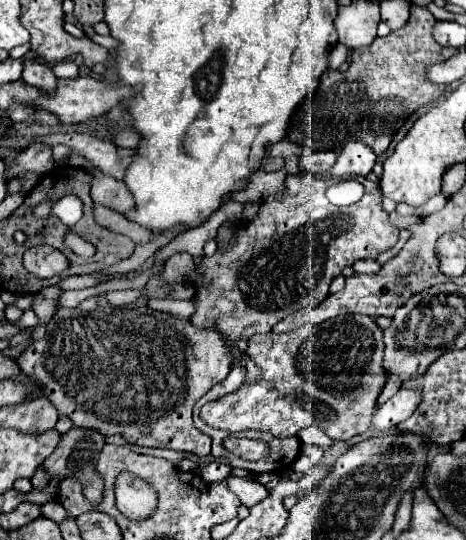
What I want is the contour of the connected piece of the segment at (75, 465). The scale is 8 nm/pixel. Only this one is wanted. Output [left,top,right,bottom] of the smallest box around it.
[45,427,105,503]

